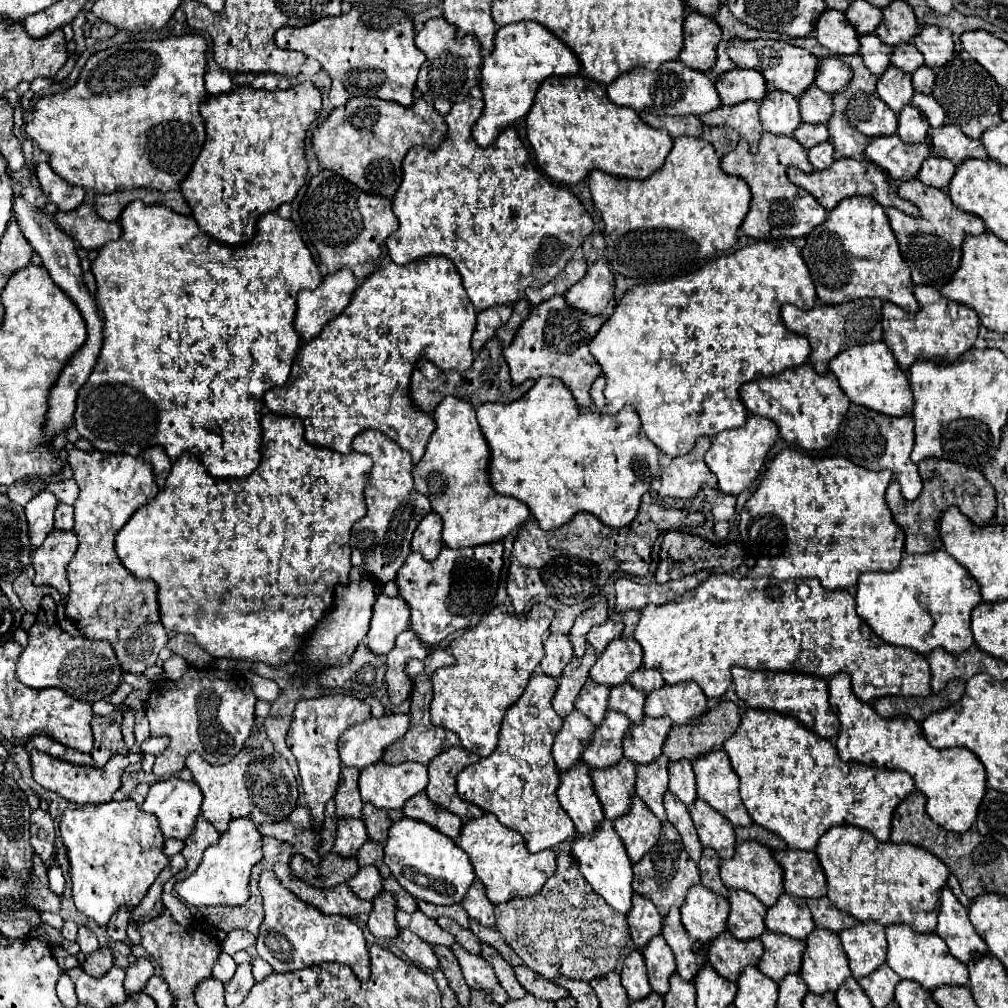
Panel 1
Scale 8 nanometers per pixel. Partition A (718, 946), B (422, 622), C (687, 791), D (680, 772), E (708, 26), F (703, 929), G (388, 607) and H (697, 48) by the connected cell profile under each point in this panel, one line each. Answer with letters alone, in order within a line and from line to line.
A
B
C D
E H
F
G

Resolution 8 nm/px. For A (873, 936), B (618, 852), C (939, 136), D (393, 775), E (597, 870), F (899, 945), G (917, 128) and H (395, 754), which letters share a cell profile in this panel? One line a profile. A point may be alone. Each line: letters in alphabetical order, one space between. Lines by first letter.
A
B E
C
D
F
G
H

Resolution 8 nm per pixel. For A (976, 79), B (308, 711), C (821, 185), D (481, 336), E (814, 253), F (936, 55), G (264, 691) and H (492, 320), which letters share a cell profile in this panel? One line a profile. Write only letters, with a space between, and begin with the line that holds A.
A
B
C
D H
E
F
G

